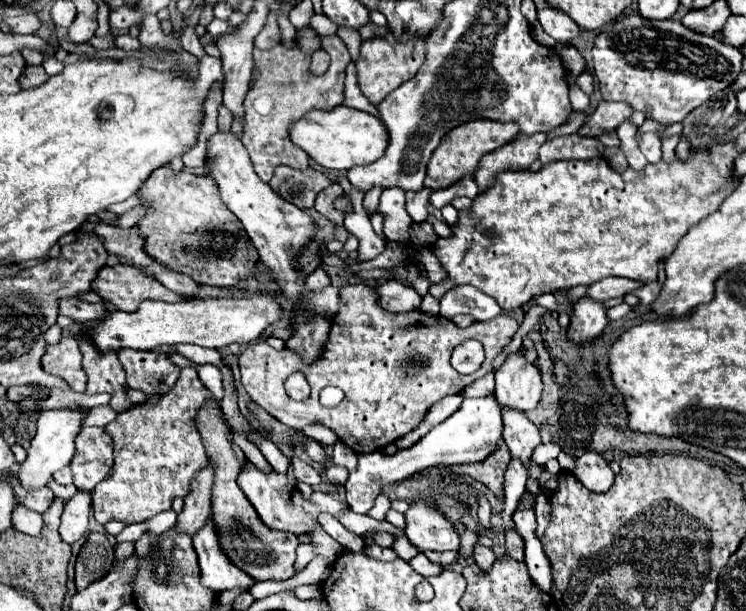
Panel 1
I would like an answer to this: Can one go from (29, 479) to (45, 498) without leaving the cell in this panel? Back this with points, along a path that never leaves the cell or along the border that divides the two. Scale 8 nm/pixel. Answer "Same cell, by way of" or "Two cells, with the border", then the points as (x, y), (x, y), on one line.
Two cells, with the border (15, 472), (17, 474), (18, 482), (20, 483), (22, 490), (26, 490), (27, 493), (32, 493), (33, 491), (41, 490), (43, 487), (47, 487)

